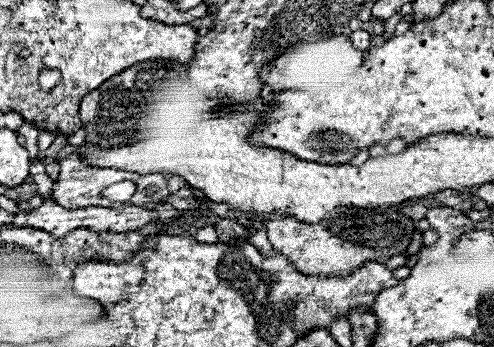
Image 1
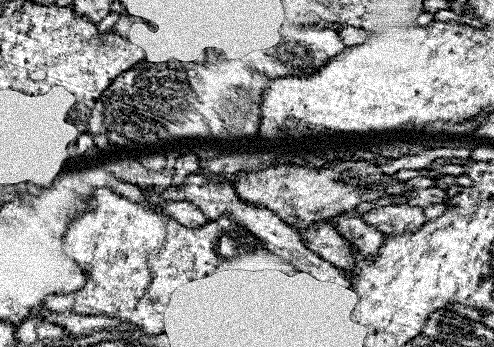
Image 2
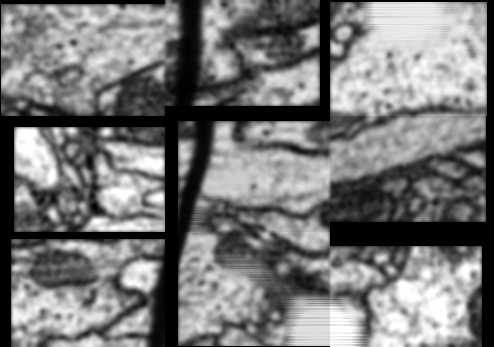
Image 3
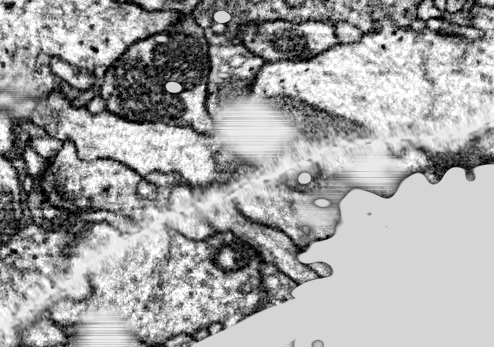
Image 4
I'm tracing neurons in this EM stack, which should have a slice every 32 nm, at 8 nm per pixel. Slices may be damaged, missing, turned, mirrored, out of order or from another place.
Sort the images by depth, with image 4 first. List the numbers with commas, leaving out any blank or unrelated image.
4, 2, 3, 1

